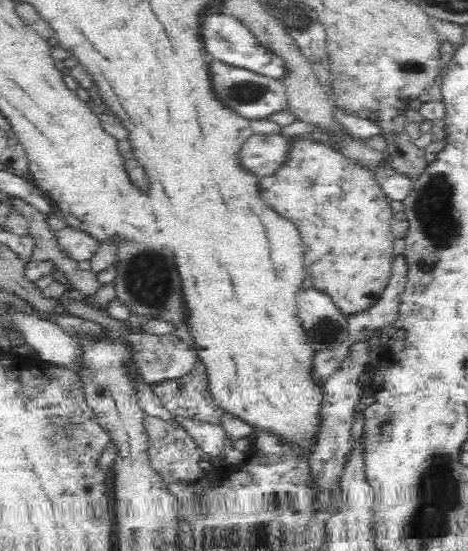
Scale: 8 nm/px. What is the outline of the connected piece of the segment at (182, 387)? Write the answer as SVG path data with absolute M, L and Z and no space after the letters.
M195 363L193 371L187 376L183 376L179 380L155 383L151 389L172 415L190 418L191 420L206 420L211 424L220 424L219 418L221 418L224 410L220 408L208 389L207 368L203 363Z

